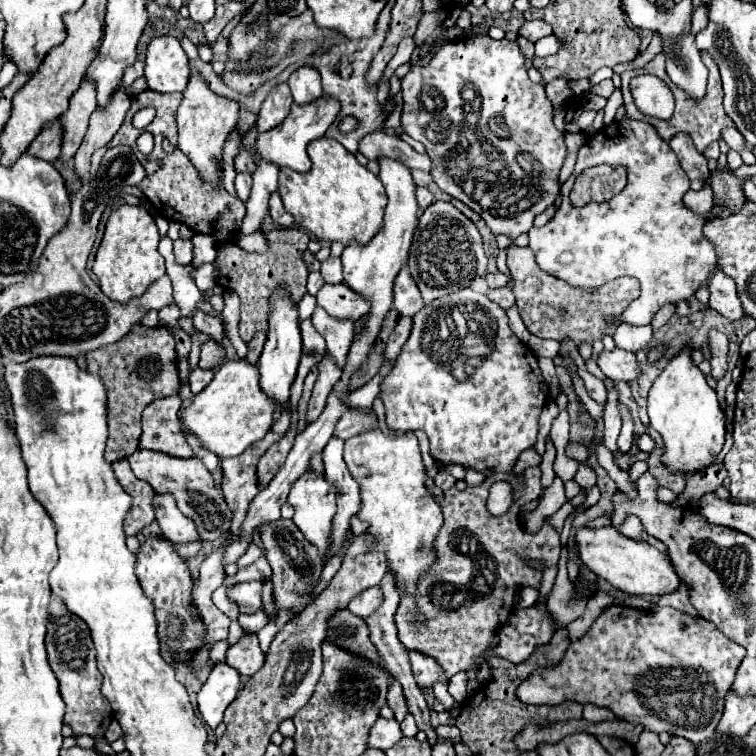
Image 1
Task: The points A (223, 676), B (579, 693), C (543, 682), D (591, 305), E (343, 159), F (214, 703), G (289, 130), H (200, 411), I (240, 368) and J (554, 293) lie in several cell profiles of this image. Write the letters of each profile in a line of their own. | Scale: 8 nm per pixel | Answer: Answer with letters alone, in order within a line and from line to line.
A F
B C
D J
E
G
H I

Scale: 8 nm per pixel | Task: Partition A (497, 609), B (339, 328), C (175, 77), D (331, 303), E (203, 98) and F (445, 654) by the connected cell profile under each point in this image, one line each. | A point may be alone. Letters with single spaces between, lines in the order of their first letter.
A F
B
C
D
E

